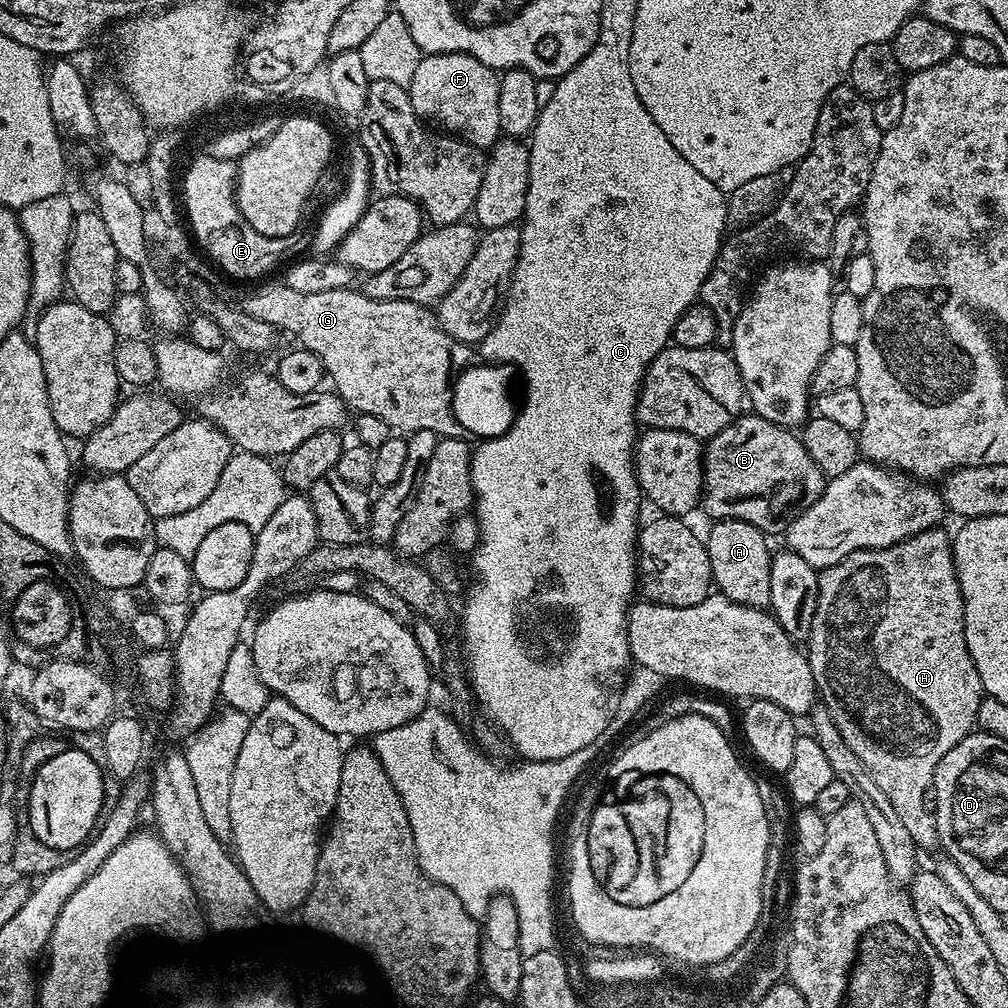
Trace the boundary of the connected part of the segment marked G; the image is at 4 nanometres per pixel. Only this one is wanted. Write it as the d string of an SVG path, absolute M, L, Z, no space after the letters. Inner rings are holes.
M283 282L276 284L261 283L253 296L248 296L242 301L242 307L246 314L250 314L255 320L262 322L270 322L270 326L274 326L281 333L289 332L292 336L297 336L299 347L310 350L314 354L318 354L318 358L322 362L327 379L332 380L331 387L337 396L348 405L353 413L374 414L377 418L382 418L387 422L393 430L399 430L404 434L411 434L418 430L434 430L437 437L459 437L462 429L459 422L452 412L452 389L454 381L454 371L452 372L452 348L454 349L454 341L448 336L446 330L436 319L435 315L425 305L415 304L409 300L375 300L364 295L363 291L357 290L355 287L343 288L342 290L322 290L322 294L298 294L298 290L290 290L290 286L286 286Z

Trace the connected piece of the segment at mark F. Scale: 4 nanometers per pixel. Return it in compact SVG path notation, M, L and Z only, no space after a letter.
M451 52L448 55L421 57L407 90L416 116L428 122L438 122L445 131L457 134L476 148L491 149L501 137L499 75L472 55Z

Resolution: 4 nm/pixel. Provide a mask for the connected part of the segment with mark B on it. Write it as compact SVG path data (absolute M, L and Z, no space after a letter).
M742 414L733 424L726 426L726 430L722 430L717 436L707 441L706 451L703 453L703 472L704 472L704 491L702 499L702 508L712 515L713 521L718 520L741 520L742 522L750 522L754 526L758 526L758 530L762 530L765 534L773 534L772 532L783 533L792 520L800 513L813 504L819 496L824 495L824 486L826 477L822 470L818 470L818 462L814 462L814 458L810 458L810 454L806 454L806 446L800 440L799 435L791 428L784 428L780 424L770 422L766 418L755 414Z

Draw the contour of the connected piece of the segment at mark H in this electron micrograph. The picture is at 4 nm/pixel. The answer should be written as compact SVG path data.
M940 526L928 528L925 532L919 532L885 548L867 548L861 552L855 552L842 558L842 562L823 569L818 578L818 606L814 614L812 633L808 635L806 641L806 655L823 707L827 708L834 718L834 724L838 726L842 738L846 738L846 744L850 746L850 750L854 750L854 754L862 758L862 764L866 766L866 770L870 770L874 782L878 782L882 794L890 798L890 806L894 806L898 819L906 825L906 830L910 833L910 838L914 838L917 849L924 851L925 848L928 852L937 851L940 848L936 817L930 807L930 789L934 774L938 770L938 762L942 762L942 758L946 758L946 754L954 750L954 746L958 746L958 742L962 742L962 738L966 738L968 733L973 731L980 701L985 695L982 682L978 678L978 670L966 646L964 599L956 573L956 558L952 553L953 537L949 533L947 536L942 529L943 527Z

